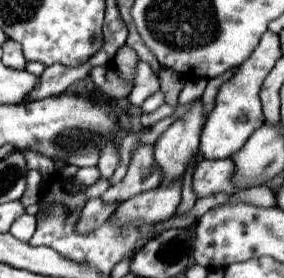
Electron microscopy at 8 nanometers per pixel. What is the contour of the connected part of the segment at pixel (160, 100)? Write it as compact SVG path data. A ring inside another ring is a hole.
M158 90L158 92L154 92L144 104L142 104L142 110L144 112L154 112L158 106L162 106L164 104L164 94Z

